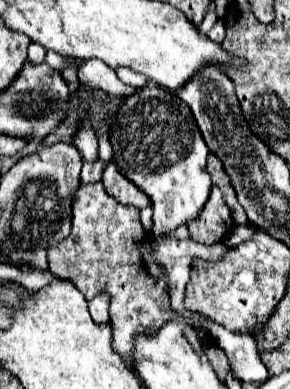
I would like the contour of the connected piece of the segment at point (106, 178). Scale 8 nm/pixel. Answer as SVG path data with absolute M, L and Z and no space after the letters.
M110 162L104 168L102 184L104 184L106 192L110 196L114 196L120 204L130 204L130 206L134 206L138 210L150 206L150 198L144 196L144 192L136 184L130 184L130 180L126 180L126 176L122 176L118 172L118 168L116 168L114 162Z

